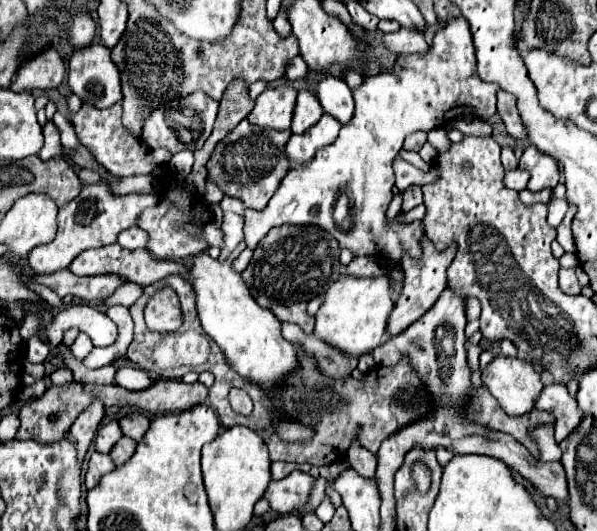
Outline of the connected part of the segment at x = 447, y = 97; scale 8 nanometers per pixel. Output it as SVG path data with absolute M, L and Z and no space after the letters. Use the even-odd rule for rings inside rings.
M463 17L447 19L445 27L435 31L433 43L425 55L399 55L391 71L365 79L359 89L353 91L355 113L351 123L345 123L335 143L321 147L311 163L291 169L281 181L279 189L271 197L263 211L245 211L245 243L255 249L271 227L279 225L317 225L331 233L341 247L361 255L387 255L387 261L399 263L401 255L421 255L421 239L425 237L421 221L401 225L397 221L387 223L385 211L393 199L393 159L403 147L403 139L415 131L431 131L463 115L479 115L489 119L497 113L495 83L485 83L477 75L475 47L471 43L471 31ZM347 193L351 199L353 225L349 231L341 231L333 221L331 209L335 199Z

